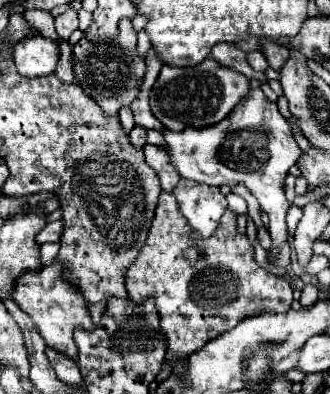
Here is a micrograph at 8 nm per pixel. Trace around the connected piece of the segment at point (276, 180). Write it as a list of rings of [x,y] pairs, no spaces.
[[[251,88],[231,110],[227,120],[221,120],[211,128],[185,128],[183,132],[163,130],[163,138],[169,162],[175,166],[179,176],[209,186],[243,184],[259,200],[261,210],[269,214],[267,230],[273,240],[269,254],[275,262],[279,258],[279,250],[287,244],[285,216],[291,202],[285,196],[285,176],[303,154],[277,104],[271,102],[261,88]]]

